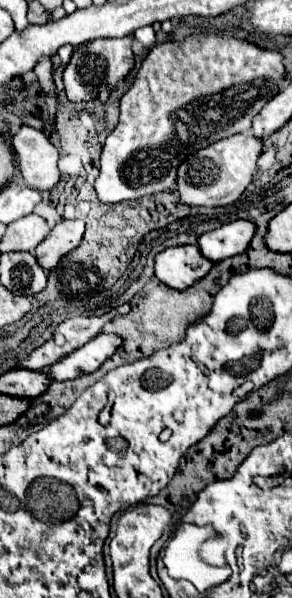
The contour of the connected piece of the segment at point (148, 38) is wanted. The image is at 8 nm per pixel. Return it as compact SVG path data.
M146 25L146 27L142 27L142 29L136 29L136 31L134 31L134 37L136 37L144 47L148 47L148 45L154 43L154 29L152 29L150 25Z

